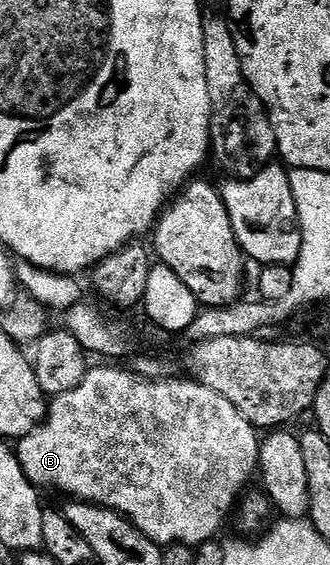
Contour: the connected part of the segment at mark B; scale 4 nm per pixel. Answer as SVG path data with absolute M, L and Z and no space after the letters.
M101 364L98 370L97 367L90 369L89 375L85 377L79 388L56 395L48 403L45 421L41 425L27 432L27 436L16 439L17 459L27 480L31 480L38 488L50 486L53 490L62 490L63 493L69 494L65 496L70 499L78 502L93 502L96 506L105 506L116 514L124 514L134 526L138 526L149 539L162 548L168 548L174 544L196 548L203 542L216 539L221 525L228 520L229 513L232 510L234 513L235 503L246 493L245 485L252 480L253 474L255 478L258 473L262 444L262 439L257 438L259 430L244 418L239 409L227 400L227 397L221 396L219 392L213 391L199 381L184 382L183 379L177 378L178 376L170 376L164 380L141 378L138 374L134 374L132 369L116 370L113 366L116 365Z

